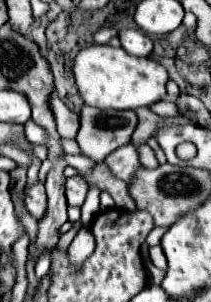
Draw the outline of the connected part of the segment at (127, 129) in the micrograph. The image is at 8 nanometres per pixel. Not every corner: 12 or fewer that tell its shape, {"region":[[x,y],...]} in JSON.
{"region":[[84,104],[76,142],[98,162],[130,142],[134,110]]}

